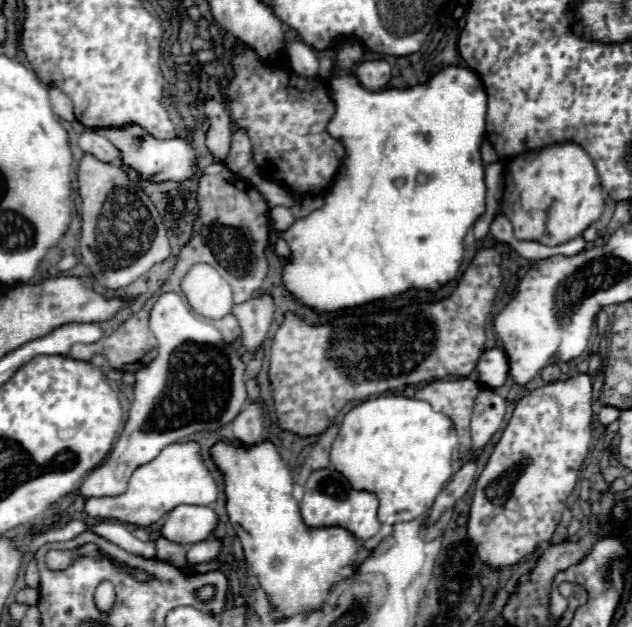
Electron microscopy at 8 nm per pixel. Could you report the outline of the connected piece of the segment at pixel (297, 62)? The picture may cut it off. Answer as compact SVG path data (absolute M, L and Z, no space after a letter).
M288 42L288 60L290 68L302 78L316 78L318 76L318 60L310 46L304 42Z

